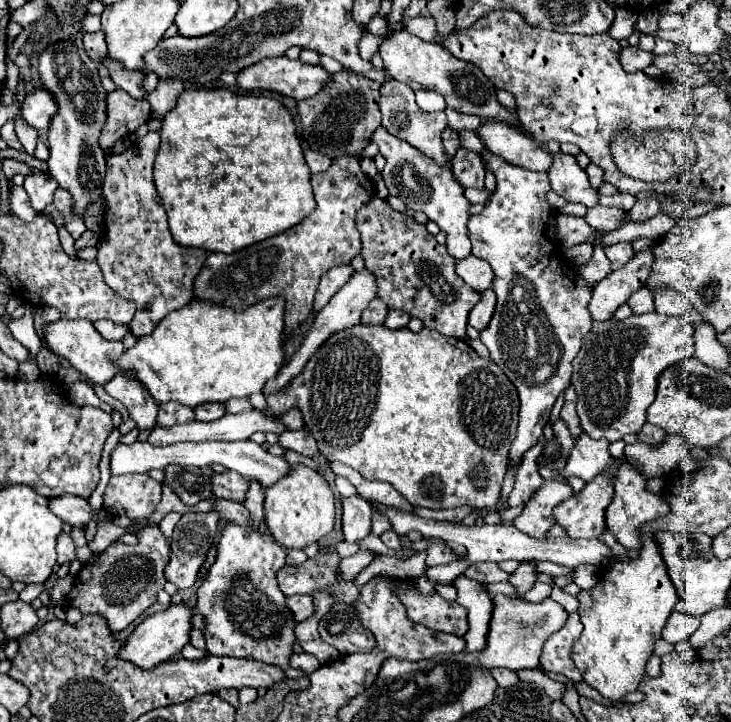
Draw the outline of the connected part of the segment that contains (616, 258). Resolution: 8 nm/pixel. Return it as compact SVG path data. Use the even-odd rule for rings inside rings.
M617 243L617 245L611 245L611 247L605 247L605 253L607 253L609 261L611 261L613 271L623 267L635 255L629 243Z

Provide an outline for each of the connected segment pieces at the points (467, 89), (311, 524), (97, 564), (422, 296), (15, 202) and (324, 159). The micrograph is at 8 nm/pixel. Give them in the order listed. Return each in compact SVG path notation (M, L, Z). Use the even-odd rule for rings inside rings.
M391 31L389 37L383 39L379 47L379 55L385 63L385 71L389 77L403 81L417 89L429 89L445 97L447 107L459 111L459 113L471 113L481 119L499 119L513 125L519 125L517 115L511 115L505 107L499 105L495 97L493 83L475 67L473 63L467 63L463 59L455 59L445 47L439 43L427 43L407 31Z
M293 465L287 477L267 489L263 511L269 533L285 549L305 549L327 537L335 527L335 501L331 487L317 471L303 465Z
M149 525L139 531L137 545L113 543L101 555L93 555L79 575L75 577L73 589L67 593L67 605L87 613L99 613L107 617L113 633L129 627L145 609L157 601L157 591L165 585L163 569L169 563L169 543L159 525Z
M377 195L357 213L357 229L361 233L365 267L377 279L377 297L389 309L403 309L419 317L425 327L441 335L467 339L467 315L481 295L457 275L457 259L447 253L447 247L439 245L425 225L393 211L389 203Z
M15 187L13 189L13 195L11 195L11 211L19 217L19 219L25 219L25 221L31 221L35 219L35 209L31 207L31 201L29 201L29 195L23 187Z
M311 149L305 151L305 161L307 161L311 173L323 173L323 171L327 171L327 169L331 167L331 163L333 163L331 157L321 155L321 153L315 153L315 151L311 151Z

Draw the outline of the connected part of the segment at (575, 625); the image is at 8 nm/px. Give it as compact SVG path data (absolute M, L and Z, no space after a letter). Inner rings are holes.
M577 611L569 613L569 619L563 625L563 629L553 633L543 645L541 667L545 671L563 673L565 677L571 677L573 681L581 681L581 675L575 663L571 663L571 647L575 645L575 639L579 639L581 631L583 631L583 625L581 625L579 613Z

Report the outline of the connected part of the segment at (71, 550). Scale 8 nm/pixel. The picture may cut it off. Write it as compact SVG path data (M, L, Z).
M61 533L59 539L57 539L57 563L71 563L75 557L77 557L77 551L75 551L75 543L73 539L67 535L67 533Z

